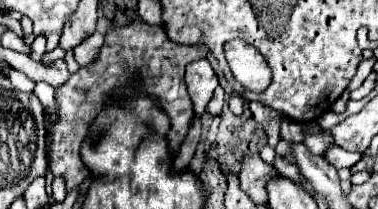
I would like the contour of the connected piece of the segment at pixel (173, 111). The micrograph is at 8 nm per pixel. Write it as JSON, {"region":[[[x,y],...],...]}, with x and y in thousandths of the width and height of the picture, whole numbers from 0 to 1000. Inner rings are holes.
{"region":[[[360,86],[339,105],[333,124],[296,124],[280,172],[275,172],[275,220],[265,230],[265,258],[238,316],[212,325],[201,354],[190,354],[164,411],[148,421],[148,498],[159,526],[159,565],[148,584],[132,574],[127,536],[116,545],[122,584],[122,660],[132,670],[122,746],[127,746],[127,794],[138,842],[159,842],[175,871],[175,919],[190,919],[206,880],[217,880],[238,823],[222,804],[212,766],[212,679],[233,641],[233,593],[249,574],[254,536],[270,517],[280,469],[323,402],[333,402],[354,335],[376,364],[381,440],[402,469],[423,478],[423,507],[444,536],[450,555],[450,632],[444,632],[444,679],[450,718],[471,727],[476,679],[492,660],[503,574],[513,565],[508,526],[508,478],[492,440],[487,402],[487,344],[492,316],[513,287],[545,278],[550,230],[540,211],[471,211],[460,191],[444,191],[444,163],[423,144],[423,124],[402,124],[381,105],[376,86]],[[471,373],[471,469],[455,469],[450,431],[460,421],[460,383]]]}

